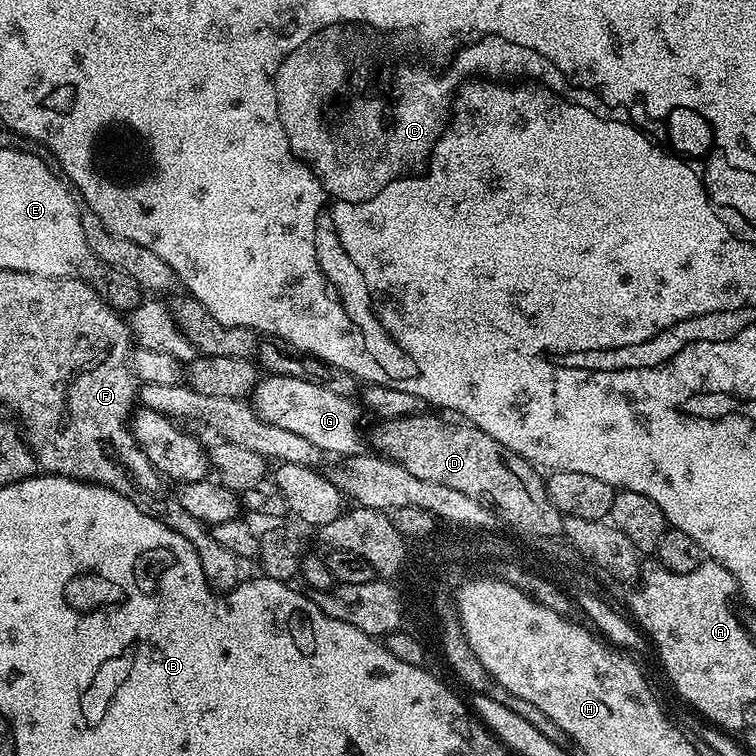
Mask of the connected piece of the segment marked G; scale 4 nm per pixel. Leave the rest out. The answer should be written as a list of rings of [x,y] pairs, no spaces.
[[[268,374],[257,379],[250,403],[261,418],[270,422],[270,426],[282,426],[282,430],[290,430],[306,438],[306,442],[314,442],[321,453],[333,452],[339,458],[347,458],[361,451],[361,409],[349,397],[334,394],[331,386],[318,386],[314,382],[302,382],[302,378]]]

